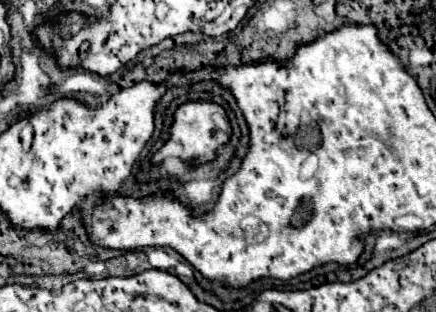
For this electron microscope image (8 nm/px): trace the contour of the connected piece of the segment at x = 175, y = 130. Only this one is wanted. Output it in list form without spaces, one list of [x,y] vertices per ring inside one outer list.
[[[186,102],[186,104],[182,104],[176,110],[176,116],[174,116],[174,126],[172,126],[172,132],[170,132],[172,136],[154,154],[152,164],[160,164],[166,156],[178,156],[186,164],[190,164],[190,162],[196,164],[196,162],[212,160],[216,156],[216,148],[220,148],[222,144],[226,144],[228,138],[230,138],[230,132],[222,130],[216,124],[216,120],[214,120],[216,116],[224,116],[224,110],[218,104],[212,104],[212,102]]]

